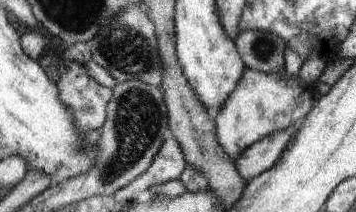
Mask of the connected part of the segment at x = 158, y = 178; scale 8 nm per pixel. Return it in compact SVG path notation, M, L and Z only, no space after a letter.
M172 134L165 140L162 148L151 167L144 173L141 179L137 178L135 185L129 189L133 193L133 189L147 189L155 184L168 182L171 180L179 180L185 168L189 165L186 160L183 148Z

